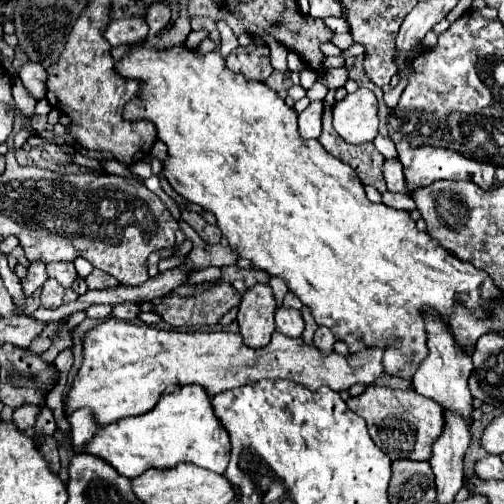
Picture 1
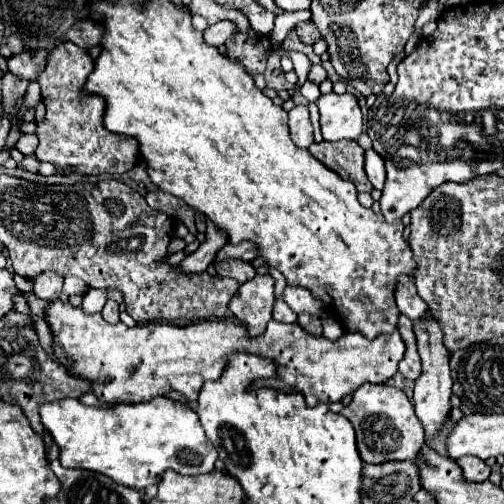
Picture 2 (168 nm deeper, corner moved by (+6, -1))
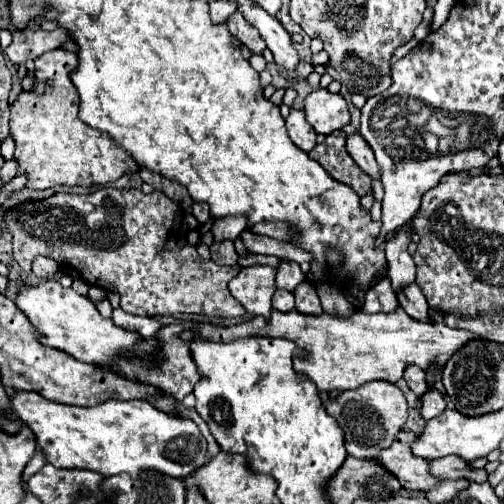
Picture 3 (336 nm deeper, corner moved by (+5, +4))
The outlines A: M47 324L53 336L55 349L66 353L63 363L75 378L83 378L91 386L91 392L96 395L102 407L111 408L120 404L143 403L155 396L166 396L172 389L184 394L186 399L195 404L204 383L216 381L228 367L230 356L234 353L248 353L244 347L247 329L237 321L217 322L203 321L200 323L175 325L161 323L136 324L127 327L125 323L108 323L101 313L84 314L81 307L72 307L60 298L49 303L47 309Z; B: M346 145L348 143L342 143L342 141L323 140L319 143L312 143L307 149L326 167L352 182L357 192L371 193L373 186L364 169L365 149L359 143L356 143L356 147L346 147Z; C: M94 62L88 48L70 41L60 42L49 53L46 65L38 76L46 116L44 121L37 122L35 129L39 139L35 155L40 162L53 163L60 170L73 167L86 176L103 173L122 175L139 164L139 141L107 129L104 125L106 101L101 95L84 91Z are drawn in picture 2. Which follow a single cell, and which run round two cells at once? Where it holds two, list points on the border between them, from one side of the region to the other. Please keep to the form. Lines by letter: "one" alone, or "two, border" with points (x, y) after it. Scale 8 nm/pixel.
A: one
B: one
C: one

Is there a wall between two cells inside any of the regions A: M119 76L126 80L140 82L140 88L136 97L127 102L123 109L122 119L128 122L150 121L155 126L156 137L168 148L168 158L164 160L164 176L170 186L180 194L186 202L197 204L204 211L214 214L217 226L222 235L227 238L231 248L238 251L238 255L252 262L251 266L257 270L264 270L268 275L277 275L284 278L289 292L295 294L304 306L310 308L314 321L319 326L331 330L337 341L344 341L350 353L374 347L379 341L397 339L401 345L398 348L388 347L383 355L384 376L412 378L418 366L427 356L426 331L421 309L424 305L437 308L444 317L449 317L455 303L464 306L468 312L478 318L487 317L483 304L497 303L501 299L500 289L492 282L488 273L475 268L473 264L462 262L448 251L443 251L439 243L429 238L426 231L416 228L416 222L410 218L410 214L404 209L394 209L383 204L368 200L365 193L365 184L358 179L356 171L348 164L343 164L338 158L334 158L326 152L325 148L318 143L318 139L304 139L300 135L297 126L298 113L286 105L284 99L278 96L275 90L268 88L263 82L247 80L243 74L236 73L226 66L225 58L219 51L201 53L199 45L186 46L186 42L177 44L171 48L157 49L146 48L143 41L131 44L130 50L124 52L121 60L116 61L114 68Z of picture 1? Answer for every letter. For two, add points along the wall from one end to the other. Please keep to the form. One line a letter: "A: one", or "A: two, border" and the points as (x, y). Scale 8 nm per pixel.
A: one

